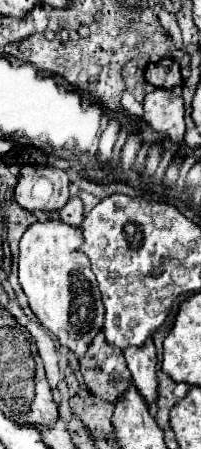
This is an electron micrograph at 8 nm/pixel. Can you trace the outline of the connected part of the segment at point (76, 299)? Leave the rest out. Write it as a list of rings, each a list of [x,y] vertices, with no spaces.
[[[71,196],[69,202],[59,210],[59,218],[63,222],[57,218],[49,218],[45,222],[33,222],[21,236],[19,282],[39,322],[51,334],[57,336],[61,346],[73,350],[81,358],[87,352],[87,346],[91,344],[95,334],[101,330],[105,312],[89,258],[81,250],[83,244],[81,228],[69,226],[83,222],[81,198]]]

